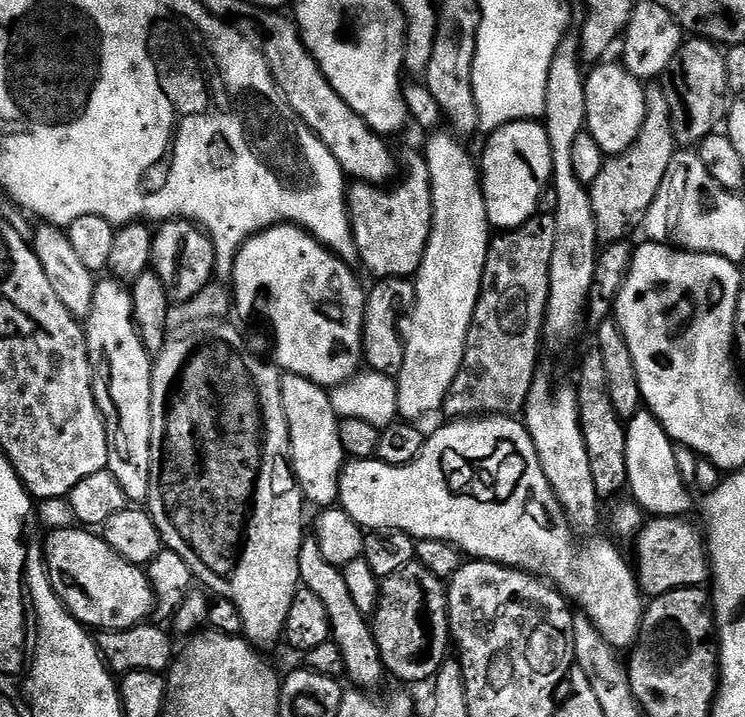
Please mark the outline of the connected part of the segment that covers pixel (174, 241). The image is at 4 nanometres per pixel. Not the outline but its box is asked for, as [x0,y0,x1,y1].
[151,220,216,302]

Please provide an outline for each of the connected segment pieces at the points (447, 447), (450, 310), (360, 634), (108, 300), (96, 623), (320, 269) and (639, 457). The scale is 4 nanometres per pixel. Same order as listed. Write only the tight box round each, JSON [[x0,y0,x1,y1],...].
[[338,416,646,650],[394,130,490,422],[298,538,386,690],[83,278,153,506],[43,526,154,632],[230,224,366,390],[626,410,692,517]]

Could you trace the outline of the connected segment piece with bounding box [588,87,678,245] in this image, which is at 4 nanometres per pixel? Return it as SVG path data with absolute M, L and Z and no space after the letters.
M649 87L646 91L646 122L642 122L638 138L625 152L608 156L598 178L594 178L588 188L596 238L601 245L625 239L631 228L636 228L639 224L641 227L647 221L650 206L654 206L654 198L658 198L658 190L666 178L666 170L670 170L670 162L677 151L667 91L663 87Z

